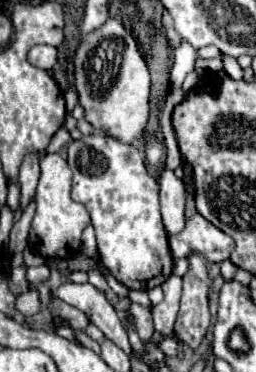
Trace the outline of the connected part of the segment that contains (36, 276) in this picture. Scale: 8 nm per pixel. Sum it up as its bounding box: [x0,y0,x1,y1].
[25,266,49,286]

